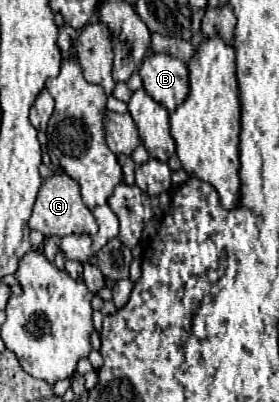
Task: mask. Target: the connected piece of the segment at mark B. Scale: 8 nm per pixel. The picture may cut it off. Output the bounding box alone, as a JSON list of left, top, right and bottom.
[140,54,186,112]

